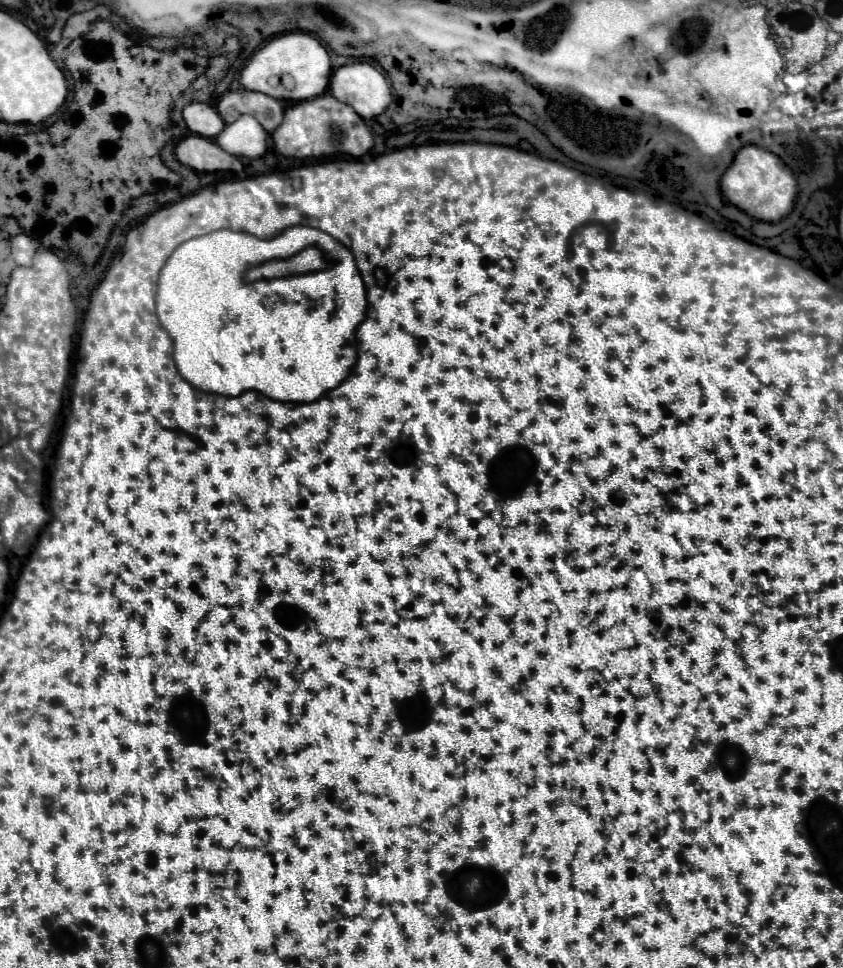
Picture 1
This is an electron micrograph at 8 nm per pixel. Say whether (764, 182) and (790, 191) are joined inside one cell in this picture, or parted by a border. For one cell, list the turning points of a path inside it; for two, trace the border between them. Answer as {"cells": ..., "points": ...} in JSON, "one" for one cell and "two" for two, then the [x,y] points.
{"cells":"one","points":[[776,187]]}

